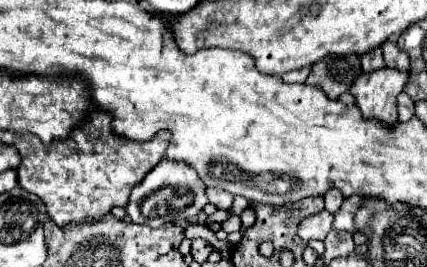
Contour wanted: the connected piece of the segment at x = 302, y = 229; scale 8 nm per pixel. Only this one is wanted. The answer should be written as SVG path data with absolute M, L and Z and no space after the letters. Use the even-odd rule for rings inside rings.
M321 210L313 216L307 216L299 222L299 236L303 240L325 240L327 232L333 228L333 214Z

